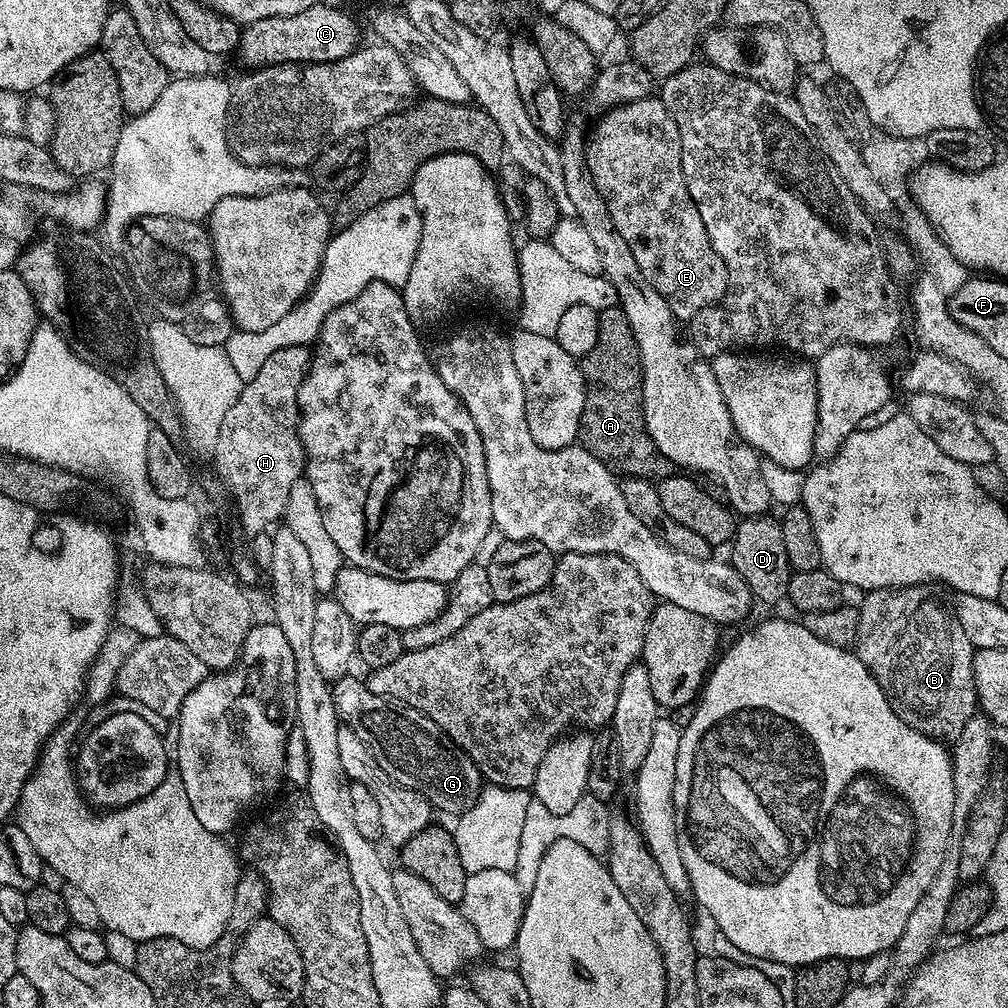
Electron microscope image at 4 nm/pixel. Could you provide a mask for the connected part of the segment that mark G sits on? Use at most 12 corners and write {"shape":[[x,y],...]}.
{"shape":[[332,684],[378,766],[437,813],[465,812],[480,767],[426,714]]}

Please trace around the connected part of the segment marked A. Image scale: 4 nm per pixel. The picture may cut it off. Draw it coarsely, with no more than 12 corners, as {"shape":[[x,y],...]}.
{"shape":[[618,306],[582,358],[579,443],[617,477],[659,481],[640,345]]}

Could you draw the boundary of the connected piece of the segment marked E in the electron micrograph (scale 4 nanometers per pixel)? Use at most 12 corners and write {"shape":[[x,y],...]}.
{"shape":[[659,98],[603,113],[588,169],[677,321],[728,271]]}

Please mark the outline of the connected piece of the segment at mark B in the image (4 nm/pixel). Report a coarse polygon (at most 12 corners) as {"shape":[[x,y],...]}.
{"shape":[[926,584],[874,588],[854,651],[937,742],[977,715],[974,649]]}

